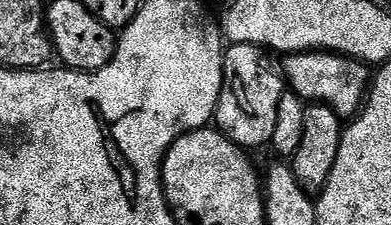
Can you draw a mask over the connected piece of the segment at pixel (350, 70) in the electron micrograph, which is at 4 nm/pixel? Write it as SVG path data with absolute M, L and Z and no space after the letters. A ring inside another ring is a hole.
M308 50L304 54L285 55L284 77L287 87L307 103L328 106L337 112L339 118L350 120L361 111L368 97L372 70L367 63L346 58L343 54Z

